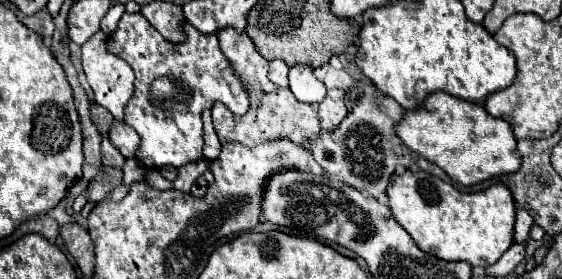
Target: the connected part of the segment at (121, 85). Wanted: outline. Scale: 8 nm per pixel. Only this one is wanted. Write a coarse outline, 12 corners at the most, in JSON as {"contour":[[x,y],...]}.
{"contour":[[97,31],[83,45],[83,71],[117,121],[133,95],[133,69]]}

